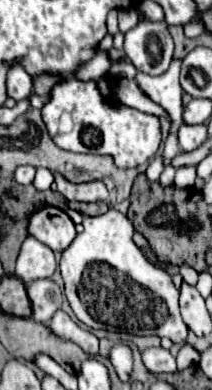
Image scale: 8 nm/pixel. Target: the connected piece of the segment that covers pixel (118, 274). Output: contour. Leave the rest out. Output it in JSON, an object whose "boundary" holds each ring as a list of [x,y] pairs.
{"boundary":[[[115,209],[103,215],[83,217],[83,231],[63,251],[59,261],[65,297],[77,319],[89,329],[169,337],[173,343],[183,345],[189,329],[179,313],[179,291],[171,277],[151,265],[139,251],[131,239],[133,233],[131,221]]]}

